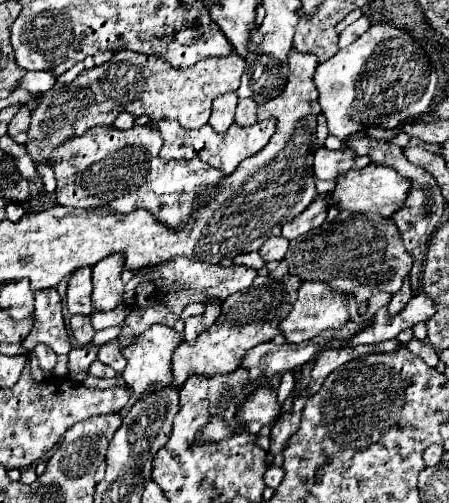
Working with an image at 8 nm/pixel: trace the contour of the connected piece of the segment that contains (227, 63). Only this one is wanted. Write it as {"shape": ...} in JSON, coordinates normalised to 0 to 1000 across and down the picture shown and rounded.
{"shape":[[[269,99],[256,103],[252,115],[225,131],[212,131],[203,139],[185,139],[158,167],[122,167],[109,183],[91,187],[91,211],[69,223],[69,254],[60,262],[60,302],[73,314],[73,322],[91,318],[105,322],[118,294],[136,290],[154,270],[180,270],[207,250],[247,250],[256,235],[269,223],[287,223],[296,231],[332,231],[336,239],[399,239],[408,254],[448,254],[461,247],[470,227],[470,203],[479,191],[501,183],[523,183],[532,175],[532,155],[541,147],[546,119],[537,119],[528,107],[501,111],[501,115],[457,115],[443,119],[434,131],[394,139],[372,119],[359,119],[350,111],[323,111],[310,103]]]}

